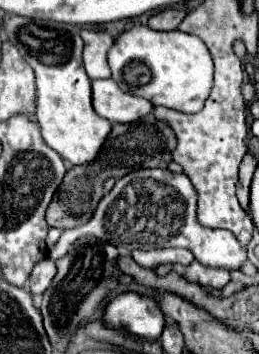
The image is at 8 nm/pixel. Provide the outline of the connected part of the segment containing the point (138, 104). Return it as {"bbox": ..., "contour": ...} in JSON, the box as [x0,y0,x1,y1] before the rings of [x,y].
{"bbox":[92,79,152,123],"contour":[[[112,79],[92,81],[92,105],[110,123],[134,123],[152,111],[146,99],[124,93]]]}

